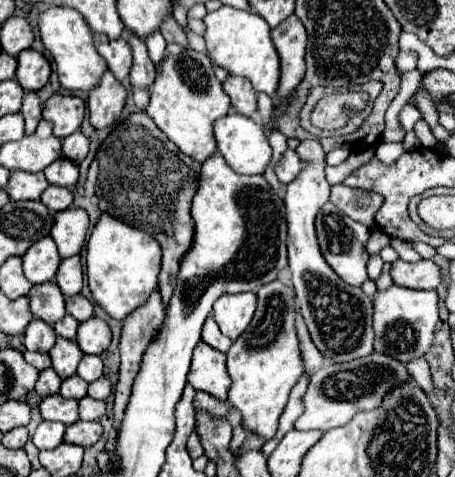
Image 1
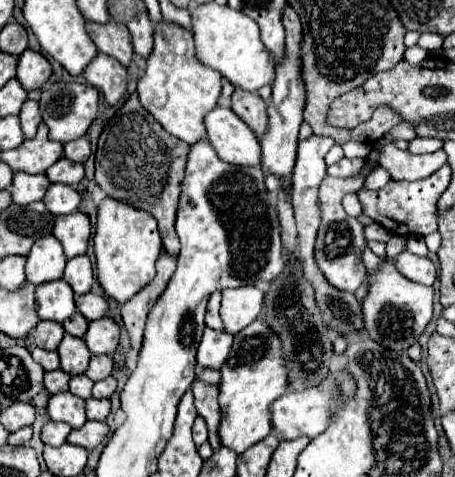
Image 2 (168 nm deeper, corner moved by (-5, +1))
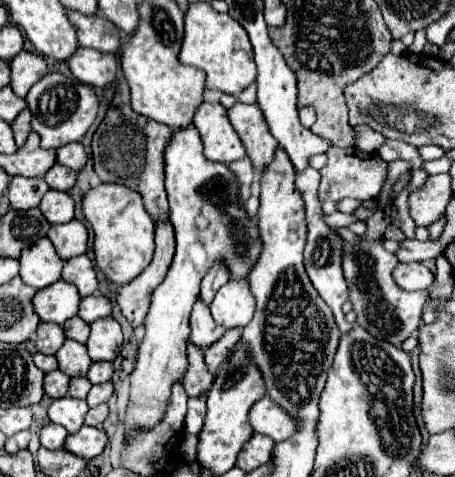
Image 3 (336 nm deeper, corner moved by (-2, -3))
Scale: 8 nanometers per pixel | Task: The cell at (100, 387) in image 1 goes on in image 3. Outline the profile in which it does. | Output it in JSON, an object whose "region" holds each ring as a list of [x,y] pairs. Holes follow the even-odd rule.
{"region":[[[110,381],[100,383],[100,385],[94,385],[94,387],[90,389],[88,397],[86,397],[86,403],[88,403],[90,407],[96,407],[96,405],[100,405],[100,403],[108,401],[108,399],[112,397],[112,391],[114,391],[114,387],[112,387],[112,383],[110,383]]]}

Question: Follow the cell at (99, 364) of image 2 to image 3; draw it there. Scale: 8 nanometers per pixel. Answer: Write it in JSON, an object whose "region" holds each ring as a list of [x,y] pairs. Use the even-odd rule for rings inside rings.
{"region":[[[98,361],[98,363],[92,363],[90,365],[90,369],[88,369],[88,379],[90,379],[90,383],[104,383],[104,381],[110,381],[110,377],[112,377],[112,373],[114,373],[114,367],[112,367],[112,363],[110,361]]]}

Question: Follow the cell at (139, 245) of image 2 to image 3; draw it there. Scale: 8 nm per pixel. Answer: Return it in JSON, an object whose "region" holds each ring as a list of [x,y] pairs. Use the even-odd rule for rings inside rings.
{"region":[[[100,183],[82,201],[84,215],[94,229],[96,265],[108,281],[122,287],[140,275],[154,255],[154,221],[142,205],[142,197],[118,183]]]}

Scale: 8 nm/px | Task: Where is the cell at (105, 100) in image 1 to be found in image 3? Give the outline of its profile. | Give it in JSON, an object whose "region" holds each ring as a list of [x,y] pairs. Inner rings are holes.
{"region":[[[82,47],[70,57],[68,65],[72,75],[80,83],[90,87],[102,87],[102,89],[112,85],[118,71],[118,63],[114,55],[106,55],[106,53],[100,53],[94,49],[82,49]]]}

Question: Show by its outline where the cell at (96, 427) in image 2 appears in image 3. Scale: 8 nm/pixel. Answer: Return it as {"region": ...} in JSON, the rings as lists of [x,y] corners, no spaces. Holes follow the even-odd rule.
{"region":[[[84,425],[78,433],[66,437],[64,449],[72,451],[74,455],[80,455],[84,459],[92,459],[92,457],[102,453],[106,441],[108,441],[108,437],[106,437],[106,433],[102,429]]]}

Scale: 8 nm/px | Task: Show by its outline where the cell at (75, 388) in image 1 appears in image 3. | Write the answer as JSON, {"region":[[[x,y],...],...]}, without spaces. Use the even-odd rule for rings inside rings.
{"region":[[[78,377],[78,379],[72,379],[70,381],[70,397],[76,397],[76,399],[86,399],[88,391],[90,391],[92,383],[86,379],[86,377]]]}

